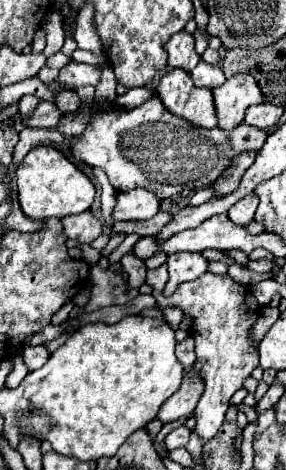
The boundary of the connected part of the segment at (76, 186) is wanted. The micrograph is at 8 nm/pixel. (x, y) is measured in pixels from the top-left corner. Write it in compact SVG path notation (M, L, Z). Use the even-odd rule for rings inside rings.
M46 145L34 147L18 165L16 177L18 177L18 201L22 211L30 219L38 219L38 221L50 217L64 219L68 215L78 215L88 211L90 205L94 203L96 189L92 181L54 147L46 147Z

